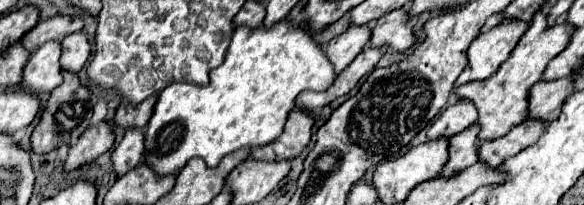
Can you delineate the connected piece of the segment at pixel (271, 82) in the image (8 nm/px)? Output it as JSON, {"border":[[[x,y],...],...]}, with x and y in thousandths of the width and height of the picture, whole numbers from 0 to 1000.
{"border":[[[483,93],[462,141],[442,132],[408,132],[397,171],[394,229],[387,249],[384,307],[360,346],[360,415],[339,424],[322,405],[295,405],[271,454],[264,551],[247,639],[247,756],[243,795],[253,805],[271,863],[288,863],[305,844],[325,766],[342,766],[356,815],[370,815],[377,776],[414,717],[452,717],[479,668],[493,551],[503,532],[503,483],[514,444],[558,444],[568,415],[575,356],[551,259],[551,239],[534,200],[527,151],[497,141],[493,102]]]}

